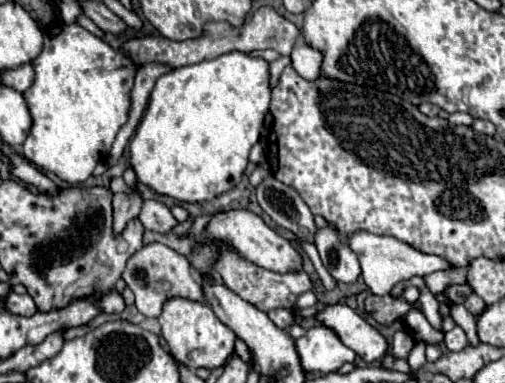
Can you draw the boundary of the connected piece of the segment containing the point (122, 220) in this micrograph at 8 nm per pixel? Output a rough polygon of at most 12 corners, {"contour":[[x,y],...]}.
{"contour":[[114,194],[112,230],[120,234],[132,218],[138,218],[142,198]]}

